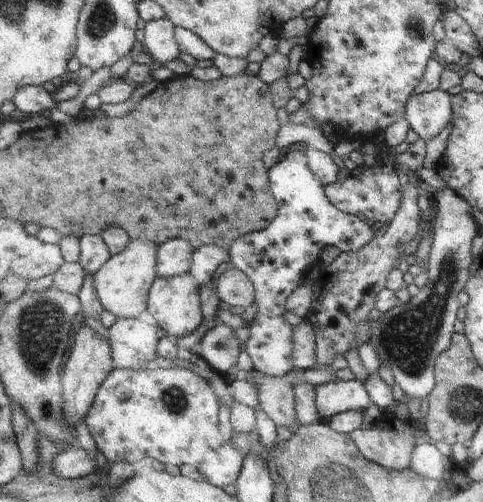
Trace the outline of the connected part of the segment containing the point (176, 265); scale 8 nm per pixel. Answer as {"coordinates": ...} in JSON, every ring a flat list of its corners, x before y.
{"coordinates":[[182,238,165,241,158,246,159,277,184,275,192,267,194,247]]}

